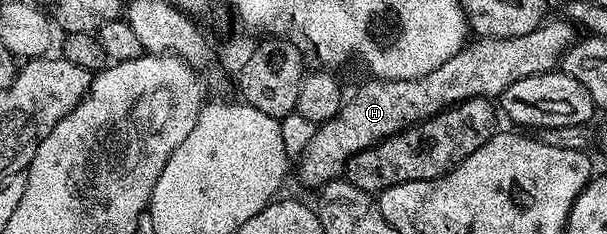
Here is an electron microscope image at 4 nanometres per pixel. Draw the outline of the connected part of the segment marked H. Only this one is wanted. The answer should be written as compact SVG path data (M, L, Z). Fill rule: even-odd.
M565 18L547 19L532 34L520 34L520 38L474 38L467 43L465 48L461 48L448 62L443 62L441 66L436 66L436 70L431 70L420 78L408 78L407 80L376 80L367 79L367 84L362 84L354 92L354 97L347 99L338 111L338 116L328 122L317 125L312 140L308 142L300 156L296 160L296 172L298 176L313 190L321 189L323 184L328 184L339 179L345 173L346 163L349 162L357 152L368 150L374 144L379 144L381 140L386 140L389 136L394 136L397 132L402 132L411 124L418 124L421 120L427 120L429 116L435 116L438 112L448 108L453 108L455 104L470 100L472 98L501 97L502 91L512 82L520 82L520 78L535 76L541 72L551 71L555 64L561 59L563 52L575 43L575 25Z

